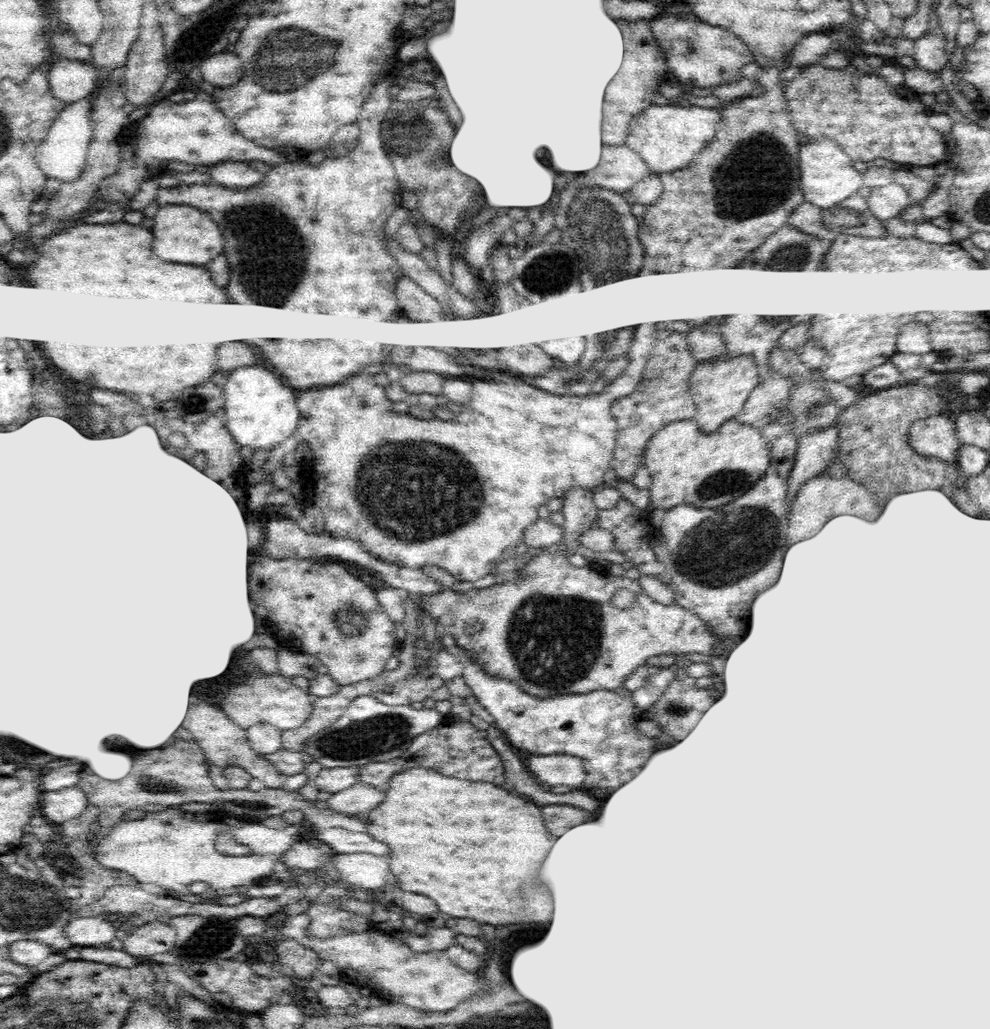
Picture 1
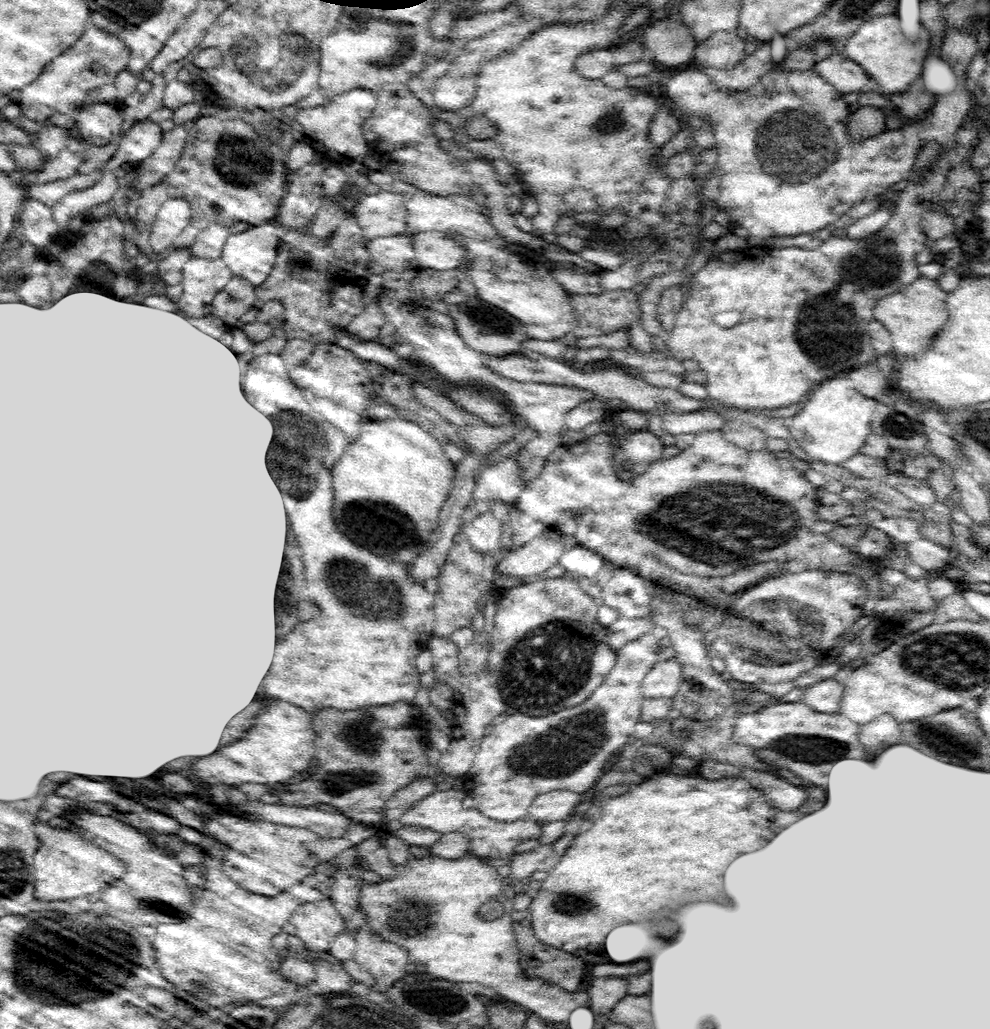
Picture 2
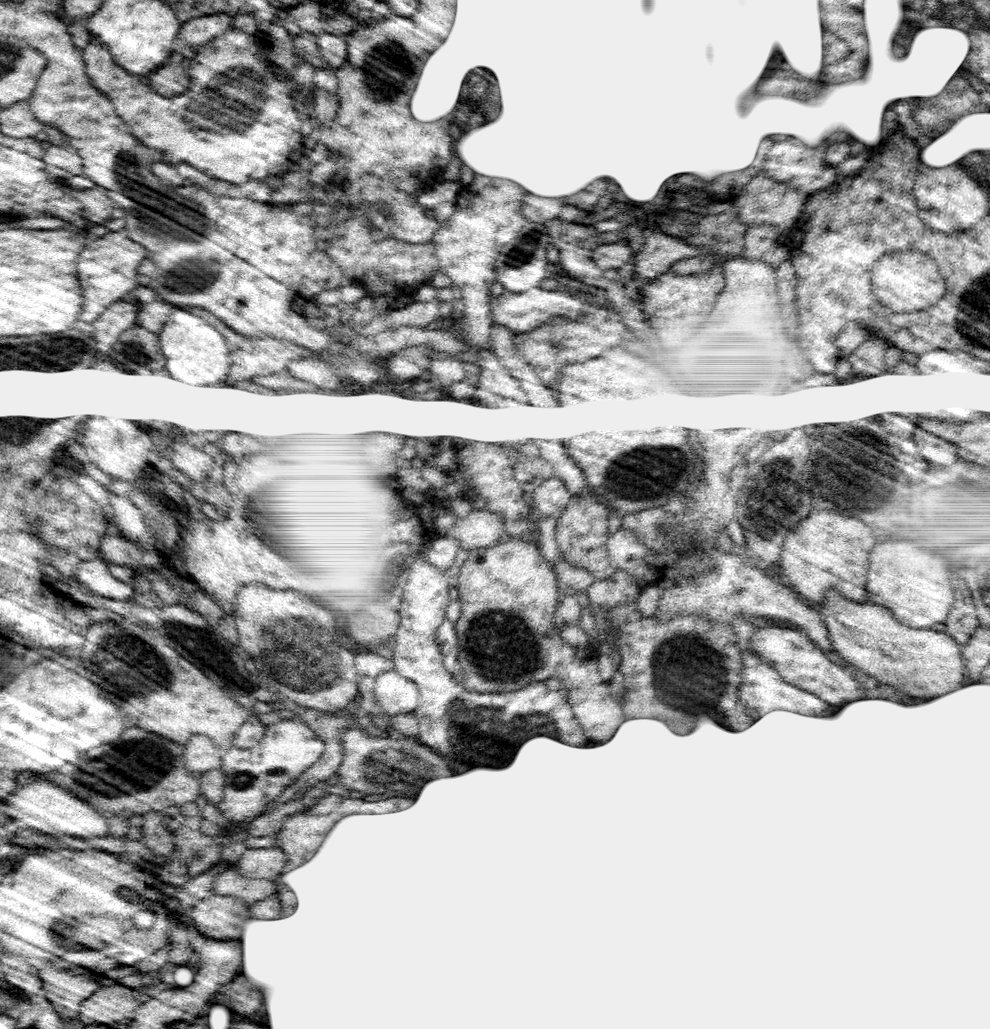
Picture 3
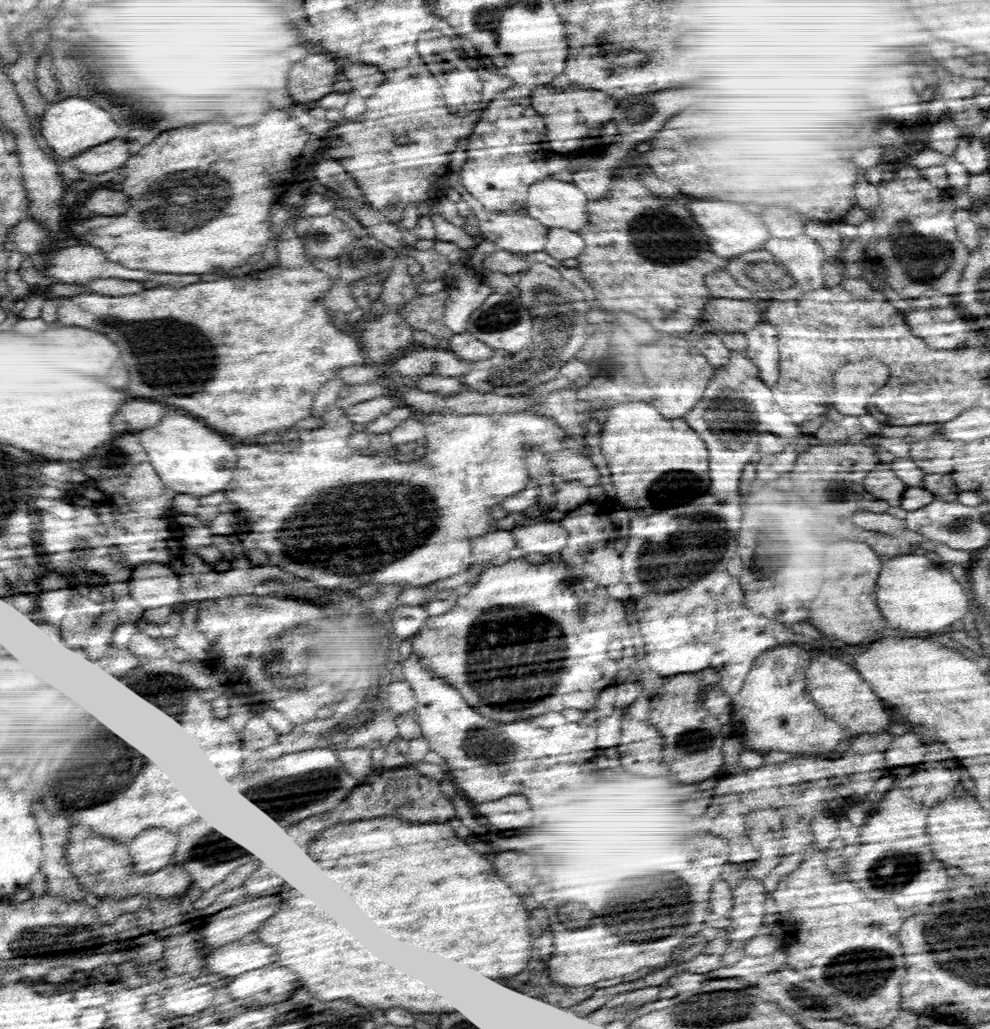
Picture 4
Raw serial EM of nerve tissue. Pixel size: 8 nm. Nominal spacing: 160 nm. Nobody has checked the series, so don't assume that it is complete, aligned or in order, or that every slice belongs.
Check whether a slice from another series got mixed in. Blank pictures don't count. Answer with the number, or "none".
none

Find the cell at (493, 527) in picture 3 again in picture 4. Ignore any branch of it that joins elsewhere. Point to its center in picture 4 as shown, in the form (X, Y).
(540, 535)

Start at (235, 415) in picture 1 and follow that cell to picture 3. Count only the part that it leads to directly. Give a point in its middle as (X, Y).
(196, 352)

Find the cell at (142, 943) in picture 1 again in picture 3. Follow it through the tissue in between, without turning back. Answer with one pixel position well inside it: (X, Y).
(112, 1005)

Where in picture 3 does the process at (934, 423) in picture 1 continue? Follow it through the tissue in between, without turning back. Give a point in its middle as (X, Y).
(915, 466)

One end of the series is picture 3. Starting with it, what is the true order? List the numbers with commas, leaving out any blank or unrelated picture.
3, 2, 4, 1

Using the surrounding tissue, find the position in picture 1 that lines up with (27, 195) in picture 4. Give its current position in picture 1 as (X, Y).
(139, 45)

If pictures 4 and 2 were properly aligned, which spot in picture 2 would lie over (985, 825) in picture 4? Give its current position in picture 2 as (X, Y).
(43, 866)

